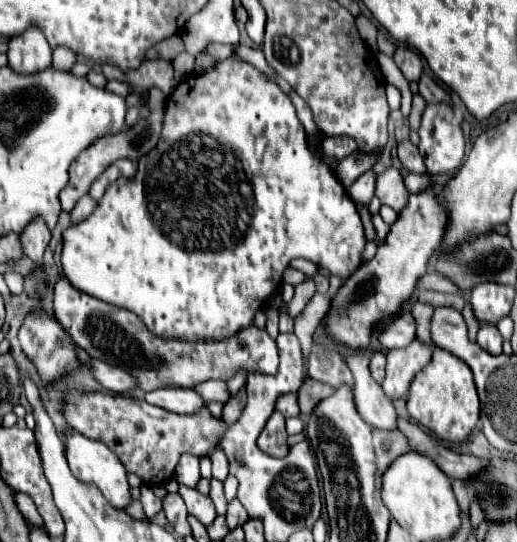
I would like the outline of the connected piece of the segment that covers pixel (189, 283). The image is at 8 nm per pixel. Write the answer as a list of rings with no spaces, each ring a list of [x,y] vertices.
[[[234,54],[226,60],[220,60],[214,68],[206,72],[188,76],[168,96],[160,142],[150,154],[146,154],[140,160],[136,176],[118,178],[104,192],[102,200],[98,202],[98,208],[82,224],[72,224],[70,228],[64,230],[62,270],[74,288],[86,294],[94,294],[94,298],[106,300],[108,304],[130,308],[146,324],[146,328],[160,338],[216,342],[234,336],[242,328],[252,326],[254,314],[268,302],[270,296],[274,296],[274,292],[278,292],[282,284],[282,274],[288,268],[292,258],[312,260],[316,266],[330,270],[334,276],[346,278],[360,266],[364,248],[366,248],[366,236],[364,236],[364,226],[360,222],[356,204],[348,196],[346,188],[338,182],[332,168],[324,164],[324,160],[318,154],[314,154],[314,150],[306,144],[306,130],[296,116],[296,108],[290,96],[284,94],[278,84],[268,80],[250,62],[240,60]]]

